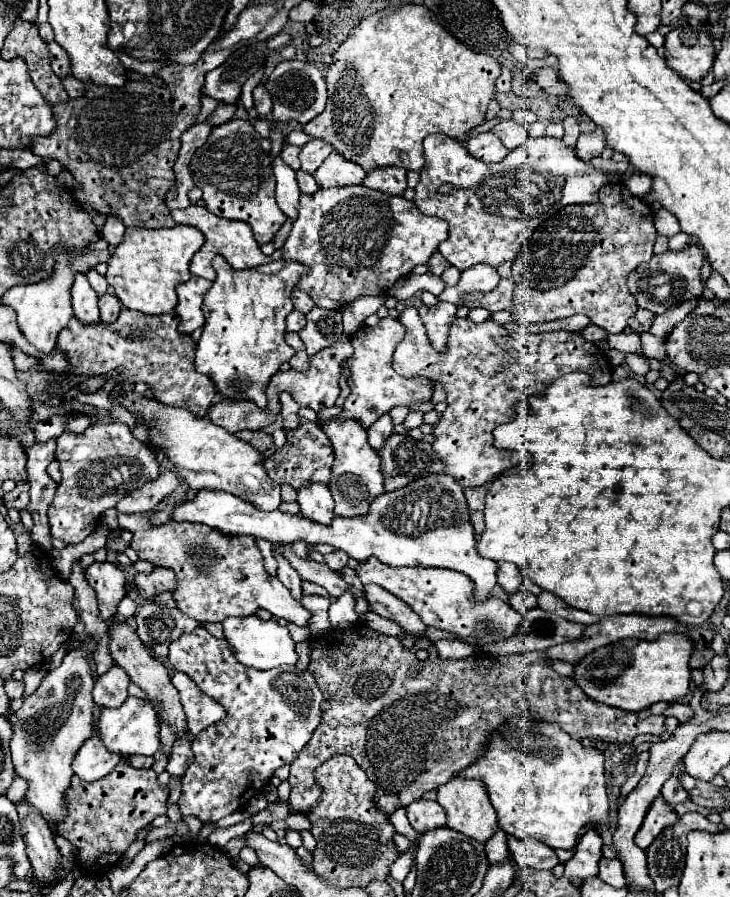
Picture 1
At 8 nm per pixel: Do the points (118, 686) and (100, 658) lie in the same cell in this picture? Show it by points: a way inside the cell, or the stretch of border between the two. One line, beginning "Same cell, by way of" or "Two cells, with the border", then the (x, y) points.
Two cells, with the border (97, 676), (105, 674), (113, 665), (115, 665)

